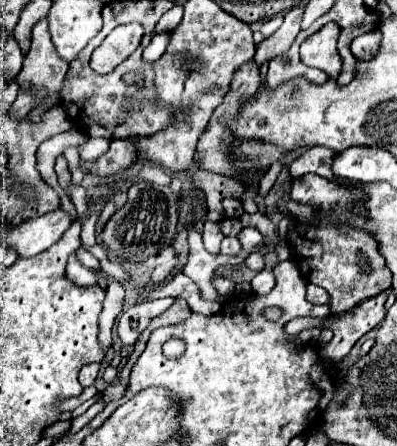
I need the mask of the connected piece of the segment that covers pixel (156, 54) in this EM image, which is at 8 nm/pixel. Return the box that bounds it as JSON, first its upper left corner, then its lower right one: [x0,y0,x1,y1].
[142,33,169,62]

